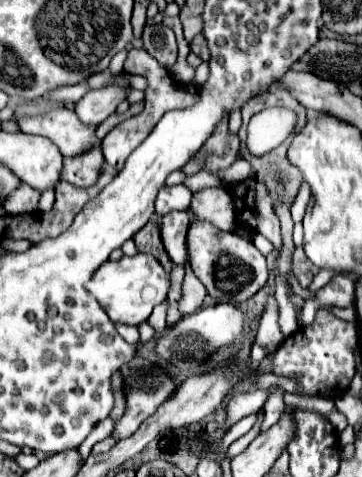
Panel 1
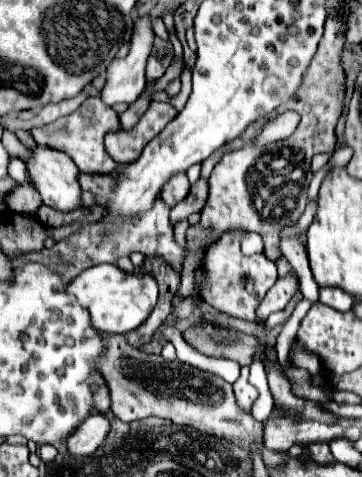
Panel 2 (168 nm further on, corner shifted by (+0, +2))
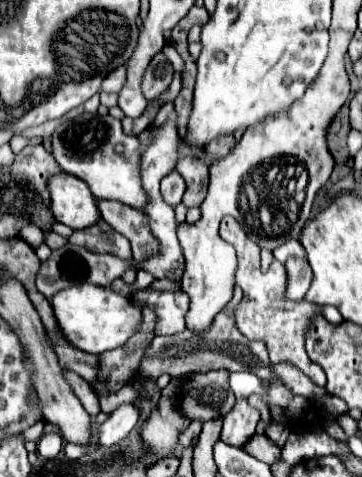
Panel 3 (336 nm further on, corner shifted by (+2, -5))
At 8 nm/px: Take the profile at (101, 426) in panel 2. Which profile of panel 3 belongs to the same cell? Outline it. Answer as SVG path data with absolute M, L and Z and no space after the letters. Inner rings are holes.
M122 404L118 406L108 420L100 426L98 430L98 444L104 448L110 448L114 444L118 444L122 438L126 438L130 434L130 430L134 430L134 426L140 420L140 408L136 404Z

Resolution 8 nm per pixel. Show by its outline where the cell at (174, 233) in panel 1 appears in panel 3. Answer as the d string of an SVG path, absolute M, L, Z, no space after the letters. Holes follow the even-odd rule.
M180 158L176 164L176 170L184 176L188 186L182 202L188 208L200 206L208 192L208 164L198 158Z

